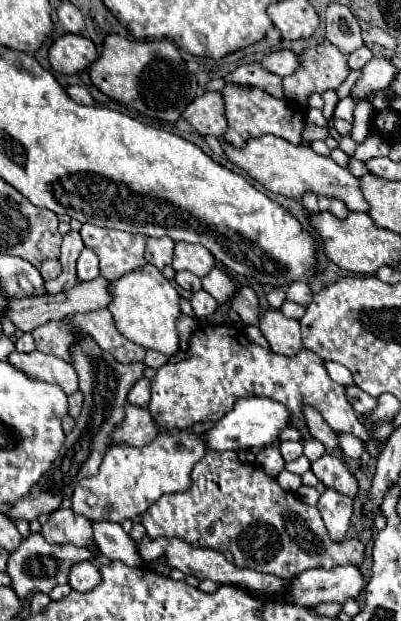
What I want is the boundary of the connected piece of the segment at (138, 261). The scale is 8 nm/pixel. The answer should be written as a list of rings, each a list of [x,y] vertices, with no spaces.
[[[85,223],[79,233],[85,247],[99,257],[99,271],[109,281],[115,281],[147,263],[143,257],[143,235],[103,229],[91,223]]]

